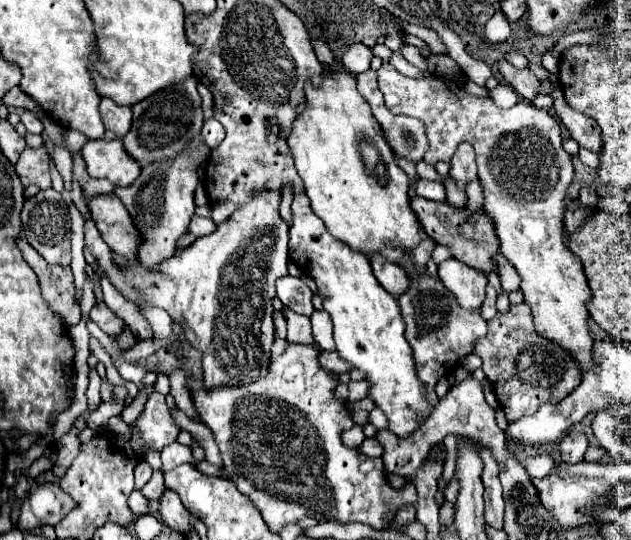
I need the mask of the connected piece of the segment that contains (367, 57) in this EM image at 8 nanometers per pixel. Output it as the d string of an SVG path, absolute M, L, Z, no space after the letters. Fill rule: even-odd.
M355 43L355 45L351 45L351 47L347 49L347 53L341 57L341 63L343 63L343 67L345 67L349 73L357 75L357 73L363 73L363 71L369 69L371 57L373 57L373 53L371 53L369 47L365 47L363 43Z

